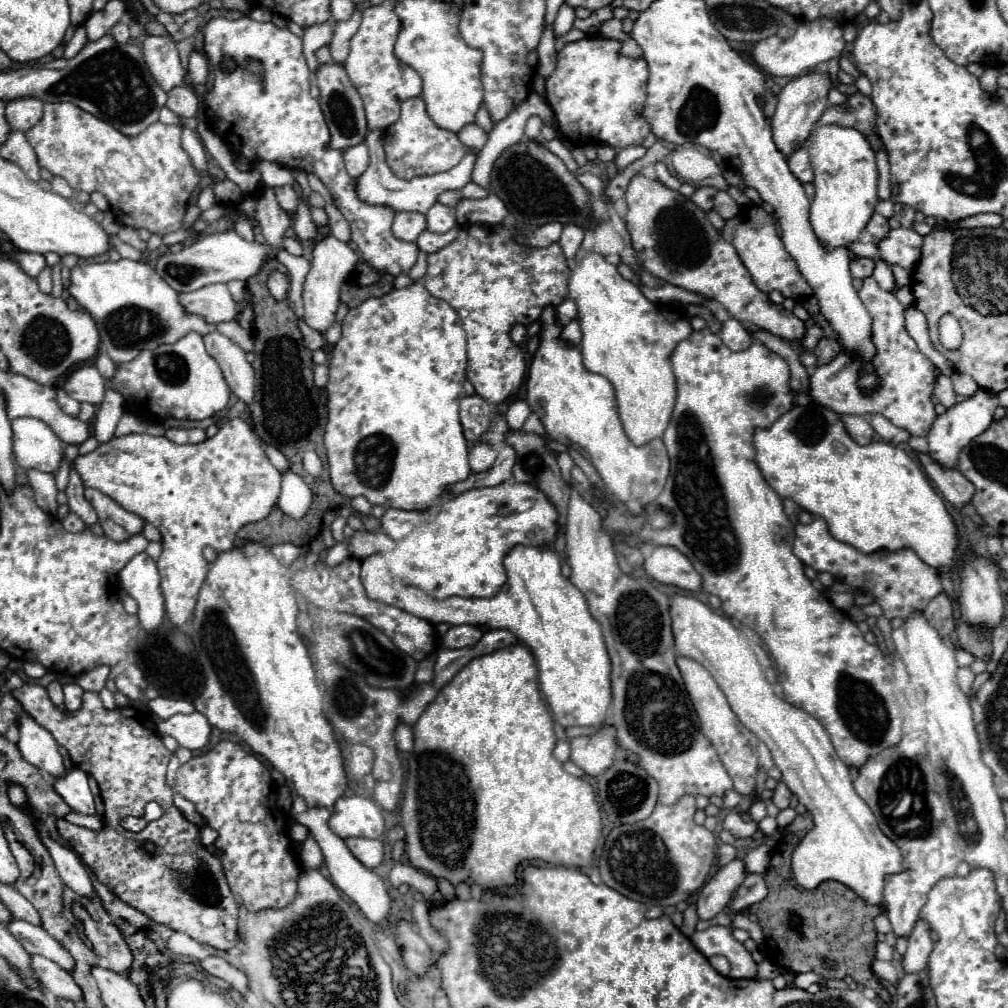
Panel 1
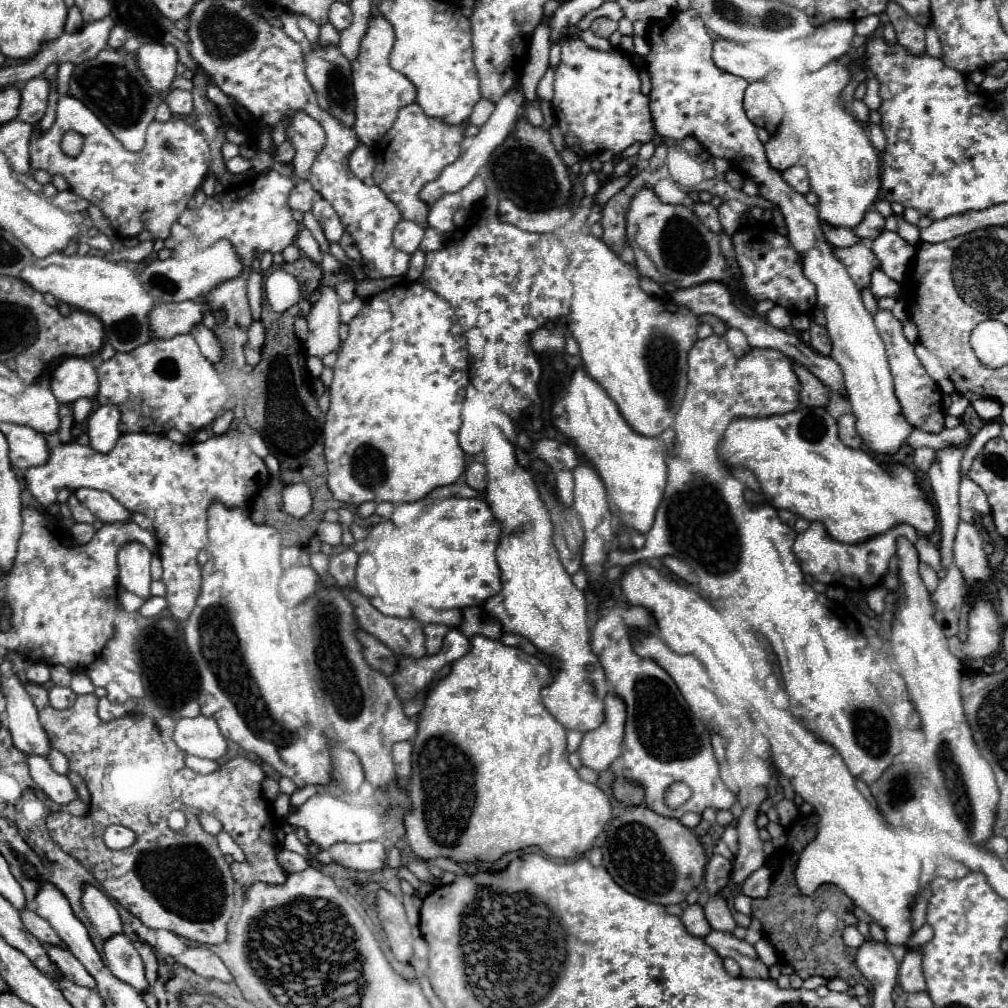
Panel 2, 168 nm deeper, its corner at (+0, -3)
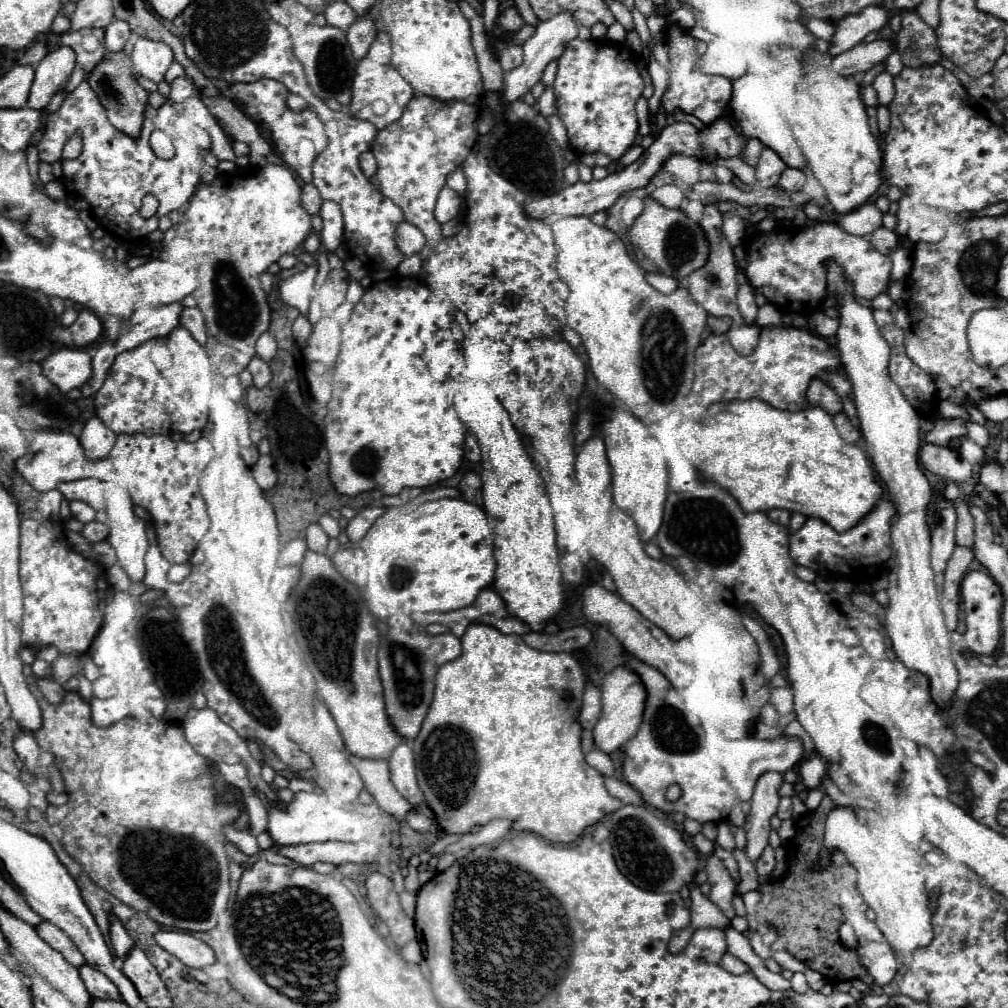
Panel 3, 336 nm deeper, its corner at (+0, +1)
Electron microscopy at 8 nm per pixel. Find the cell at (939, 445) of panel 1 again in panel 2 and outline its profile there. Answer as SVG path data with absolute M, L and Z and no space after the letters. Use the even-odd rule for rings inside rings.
M948 447L936 451L936 463L928 471L932 493L936 499L938 525L940 525L940 557L942 567L948 569L952 561L952 543L956 527L960 523L960 505L958 505L958 485L962 481L960 461L964 449Z

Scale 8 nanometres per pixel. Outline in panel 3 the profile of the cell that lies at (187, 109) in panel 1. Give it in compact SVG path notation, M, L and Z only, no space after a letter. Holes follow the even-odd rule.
M178 77L170 85L172 85L172 91L170 91L170 97L168 99L172 103L184 103L188 97L194 97L196 95L194 93L194 85L192 85L192 81L188 77Z

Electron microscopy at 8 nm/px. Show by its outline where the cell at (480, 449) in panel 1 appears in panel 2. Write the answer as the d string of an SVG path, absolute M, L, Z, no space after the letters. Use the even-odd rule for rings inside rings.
M472 463L466 469L466 483L476 489L476 491L484 491L486 489L486 467L482 463Z

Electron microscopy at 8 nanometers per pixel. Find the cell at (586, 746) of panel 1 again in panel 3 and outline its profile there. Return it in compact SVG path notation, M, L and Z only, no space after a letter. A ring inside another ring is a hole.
M616 667L612 673L608 673L602 679L600 691L602 691L602 717L594 727L594 745L596 749L610 755L616 749L620 749L628 739L632 739L632 735L636 735L644 711L646 691L644 685L640 683L640 677L628 667Z

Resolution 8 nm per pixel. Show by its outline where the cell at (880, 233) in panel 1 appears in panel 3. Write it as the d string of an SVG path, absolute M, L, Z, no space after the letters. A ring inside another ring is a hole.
M866 203L860 209L846 213L846 215L838 215L834 213L834 219L838 221L838 225L852 233L852 235L870 235L872 231L876 231L882 225L882 213L878 211L878 207L874 203Z

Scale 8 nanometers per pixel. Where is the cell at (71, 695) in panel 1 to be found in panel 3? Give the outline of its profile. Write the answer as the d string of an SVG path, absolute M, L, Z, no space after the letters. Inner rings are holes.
M36 679L36 685L40 687L42 695L44 695L50 703L54 703L54 705L62 703L66 691L64 691L64 687L58 685L54 679Z

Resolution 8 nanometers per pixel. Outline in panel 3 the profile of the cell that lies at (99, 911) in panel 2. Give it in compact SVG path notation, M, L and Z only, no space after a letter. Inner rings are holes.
M110 915L110 941L118 959L124 959L132 947L132 937L128 935L128 931L124 929L116 915Z

